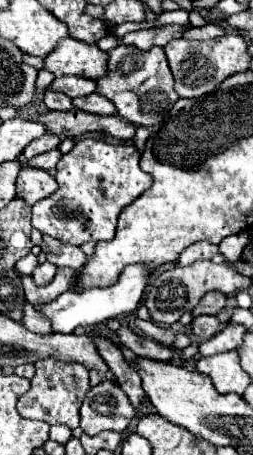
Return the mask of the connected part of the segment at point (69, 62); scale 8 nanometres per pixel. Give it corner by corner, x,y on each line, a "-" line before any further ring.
72,37
62,39
44,63
56,77
76,75
86,79
102,79
108,73
108,53
96,43
80,43

